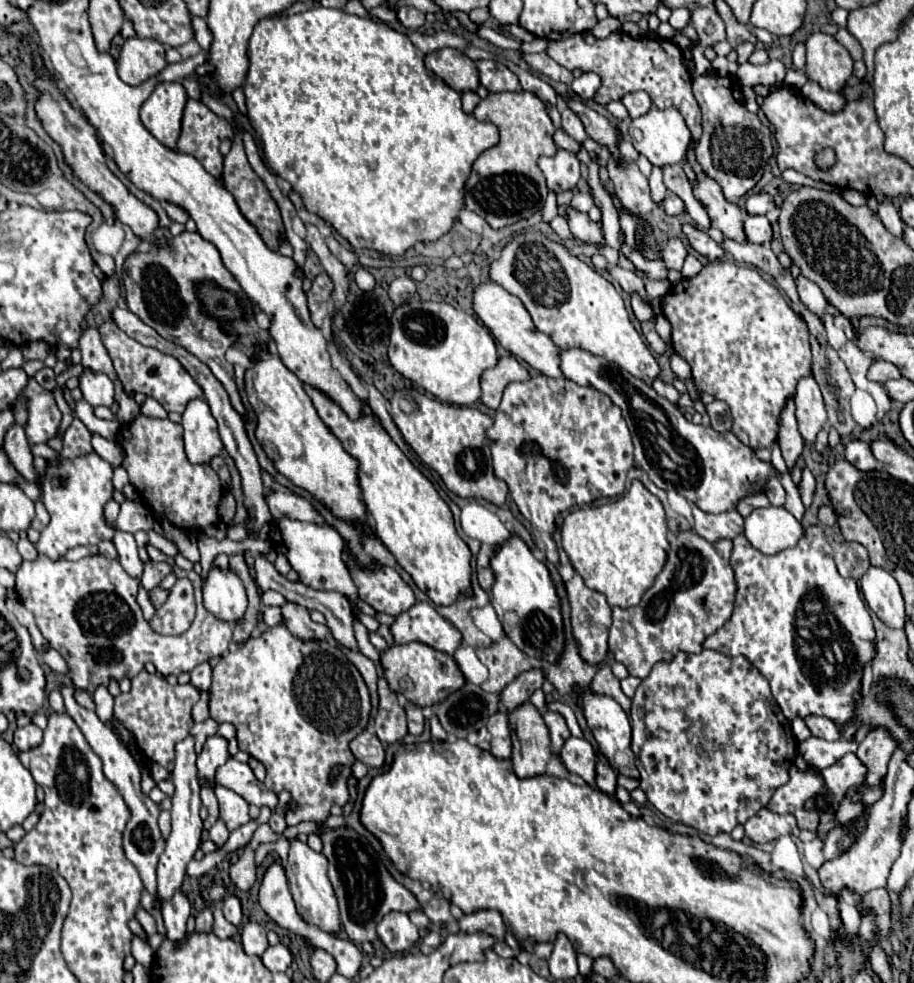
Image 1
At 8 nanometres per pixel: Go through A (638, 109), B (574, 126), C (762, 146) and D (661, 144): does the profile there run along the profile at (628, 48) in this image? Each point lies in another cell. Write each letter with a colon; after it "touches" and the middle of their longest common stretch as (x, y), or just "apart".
A: touches (639, 90)
B: apart
C: touches (699, 108)
D: touches (681, 116)

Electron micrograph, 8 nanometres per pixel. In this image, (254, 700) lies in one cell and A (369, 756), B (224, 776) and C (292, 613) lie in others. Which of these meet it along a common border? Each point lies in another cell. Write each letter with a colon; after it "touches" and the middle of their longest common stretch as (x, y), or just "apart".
A: touches (349, 743)
B: touches (266, 787)
C: touches (303, 638)

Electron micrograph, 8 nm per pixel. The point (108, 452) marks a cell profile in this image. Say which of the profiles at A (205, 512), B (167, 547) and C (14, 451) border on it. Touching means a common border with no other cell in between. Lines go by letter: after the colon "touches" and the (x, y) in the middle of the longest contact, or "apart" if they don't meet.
A: touches (123, 451)
B: apart
C: apart

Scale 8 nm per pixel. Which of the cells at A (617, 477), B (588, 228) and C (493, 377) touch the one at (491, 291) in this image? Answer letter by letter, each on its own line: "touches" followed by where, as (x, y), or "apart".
A: touches (551, 377)
B: apart
C: touches (515, 356)

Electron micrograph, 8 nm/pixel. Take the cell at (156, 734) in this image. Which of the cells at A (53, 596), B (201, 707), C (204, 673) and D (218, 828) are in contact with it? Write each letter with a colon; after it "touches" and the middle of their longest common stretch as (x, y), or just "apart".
A: touches (137, 673)
B: touches (193, 707)
C: touches (195, 686)
D: apart

